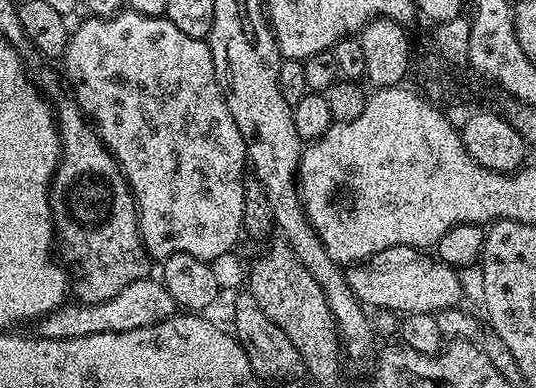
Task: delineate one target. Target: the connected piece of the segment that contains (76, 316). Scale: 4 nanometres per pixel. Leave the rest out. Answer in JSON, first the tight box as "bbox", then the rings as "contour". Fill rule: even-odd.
{"bbox":[36,278,178,340],"contour":[[[147,278],[124,286],[124,290],[120,290],[120,294],[116,294],[104,302],[96,304],[67,302],[61,308],[48,313],[46,316],[39,316],[36,320],[36,325],[38,325],[36,332],[44,340],[67,340],[88,334],[127,332],[128,330],[140,330],[164,322],[178,311],[178,303],[172,298],[172,294],[168,294],[168,290],[162,285],[161,279]]]}

